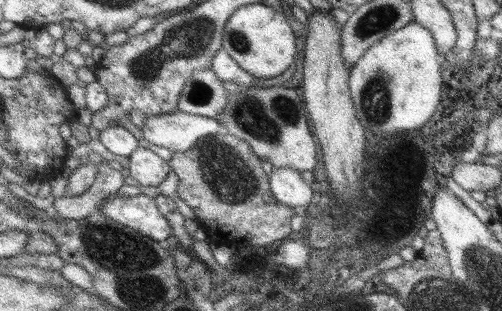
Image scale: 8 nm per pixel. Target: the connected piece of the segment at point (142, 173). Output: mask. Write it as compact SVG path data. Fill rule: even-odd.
M139 147L129 159L127 172L143 187L161 186L174 171L171 160L163 160L159 154L146 147Z

